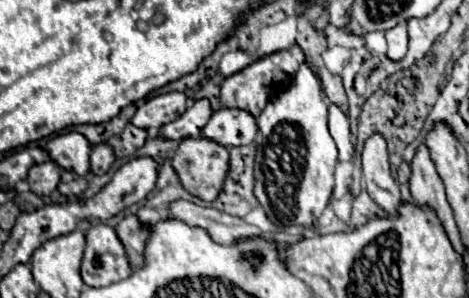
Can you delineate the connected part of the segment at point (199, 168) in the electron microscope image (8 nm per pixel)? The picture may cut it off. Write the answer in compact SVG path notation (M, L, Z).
M184 138L172 158L172 168L176 170L182 186L204 202L214 202L220 196L228 176L228 164L228 150L224 146L216 146L216 142L208 142L206 138Z

